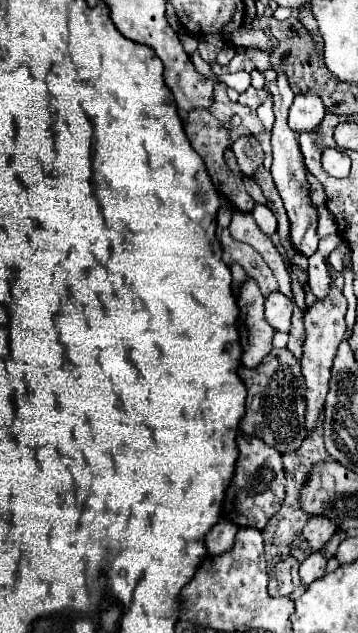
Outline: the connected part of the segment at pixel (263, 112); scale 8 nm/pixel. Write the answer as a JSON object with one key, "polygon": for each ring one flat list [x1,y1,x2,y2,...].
{"polygon":[[268,95,268,97,266,97,266,101,264,101,264,103,262,103,260,107,258,107,258,117,260,117,262,125,266,127,266,131,270,131,270,129,272,129,272,125,274,125,274,123,270,121,270,113,272,113,272,103,274,103,274,101,272,101,272,95]]}

